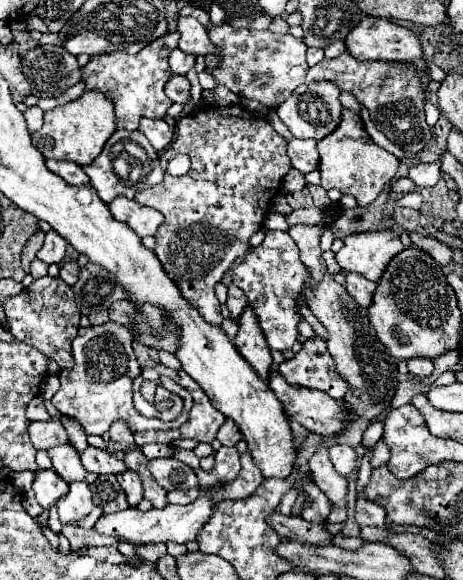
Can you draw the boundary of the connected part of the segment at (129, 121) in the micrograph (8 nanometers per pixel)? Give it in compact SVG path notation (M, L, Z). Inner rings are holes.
M166 33L162 39L156 39L154 43L148 43L140 53L128 55L122 51L104 53L98 57L90 57L90 61L82 67L82 81L86 83L86 91L94 89L104 93L114 103L114 115L116 115L116 129L134 131L138 129L138 121L142 117L148 119L164 119L166 111L170 109L170 99L166 99L164 87L168 79L172 77L168 55L172 49L178 47L180 33Z

